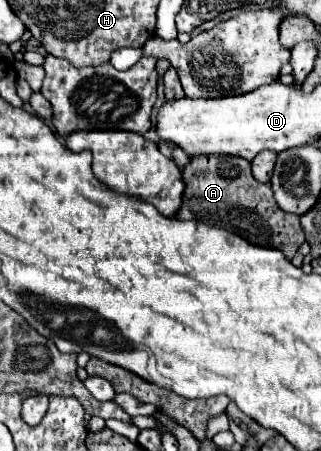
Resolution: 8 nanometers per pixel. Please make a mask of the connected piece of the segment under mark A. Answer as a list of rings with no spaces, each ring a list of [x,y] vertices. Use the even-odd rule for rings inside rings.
[[[198,155],[190,159],[190,165],[182,169],[186,181],[184,201],[178,211],[180,221],[198,221],[212,227],[226,229],[240,235],[252,245],[280,249],[286,259],[292,259],[298,247],[304,243],[304,231],[294,213],[282,211],[274,197],[270,183],[254,181],[250,163],[242,157],[226,155]]]

